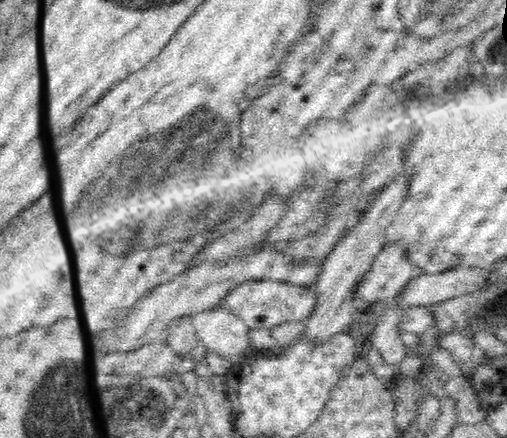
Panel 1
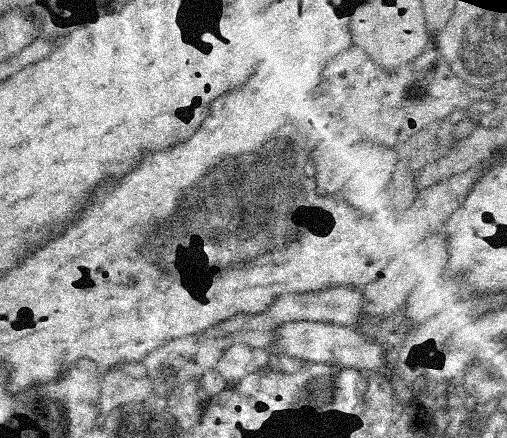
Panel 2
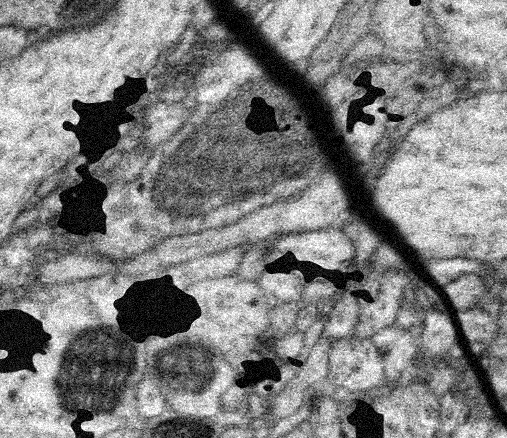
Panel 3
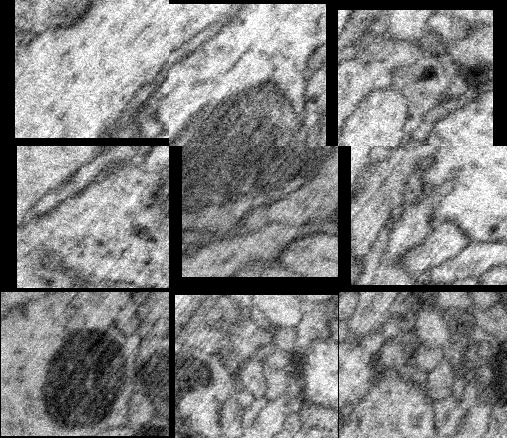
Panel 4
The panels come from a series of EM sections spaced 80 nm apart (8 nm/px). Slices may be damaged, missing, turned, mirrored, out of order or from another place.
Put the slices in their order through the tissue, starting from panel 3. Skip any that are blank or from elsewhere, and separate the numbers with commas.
3, 4, 1, 2

